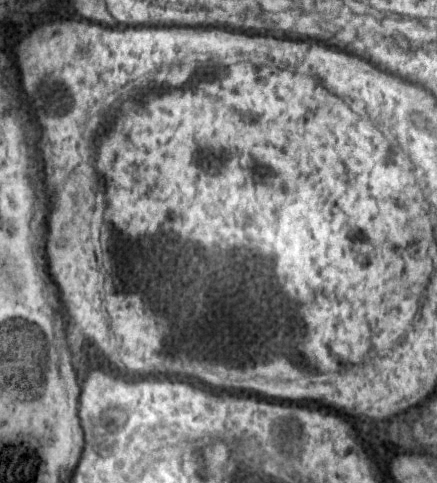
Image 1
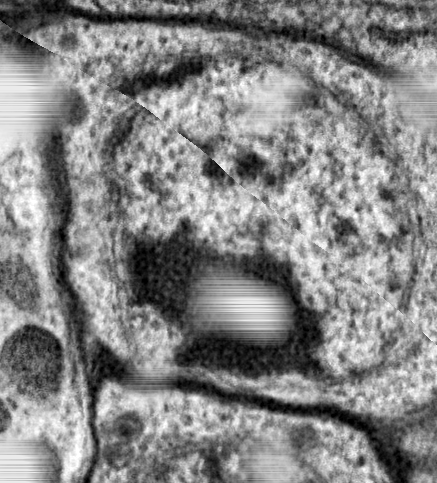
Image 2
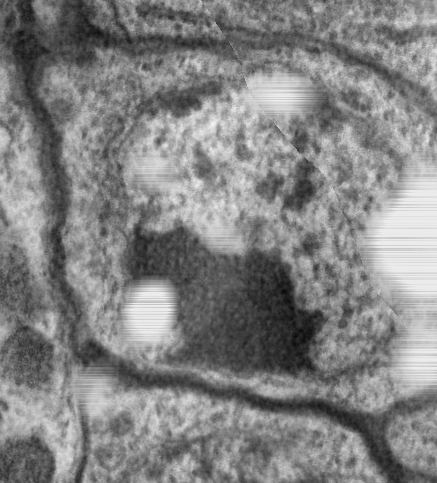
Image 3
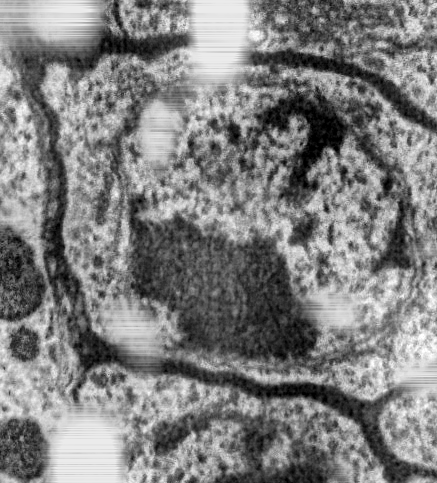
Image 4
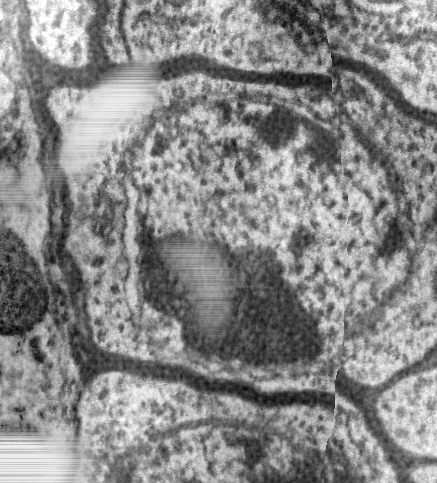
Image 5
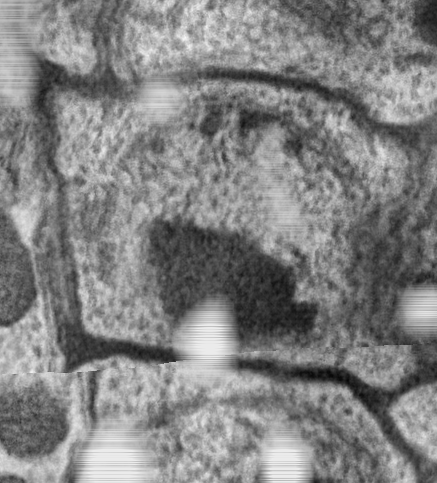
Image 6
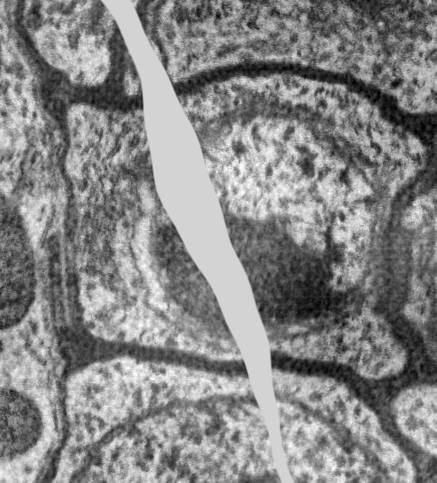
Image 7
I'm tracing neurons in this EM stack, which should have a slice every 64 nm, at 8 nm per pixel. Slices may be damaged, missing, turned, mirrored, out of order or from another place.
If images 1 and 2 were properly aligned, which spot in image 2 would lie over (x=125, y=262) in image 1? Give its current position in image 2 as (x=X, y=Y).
(x=139, y=271)

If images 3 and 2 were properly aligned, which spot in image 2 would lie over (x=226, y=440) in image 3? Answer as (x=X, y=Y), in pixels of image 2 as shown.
(x=235, y=439)

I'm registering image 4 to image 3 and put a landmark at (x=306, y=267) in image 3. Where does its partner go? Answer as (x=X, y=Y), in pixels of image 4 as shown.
(x=301, y=257)

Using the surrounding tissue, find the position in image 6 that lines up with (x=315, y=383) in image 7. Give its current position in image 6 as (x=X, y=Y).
(x=319, y=386)

